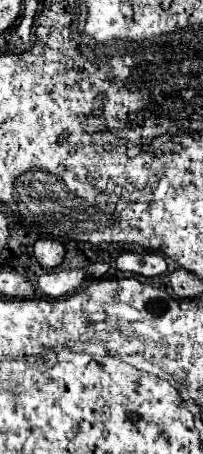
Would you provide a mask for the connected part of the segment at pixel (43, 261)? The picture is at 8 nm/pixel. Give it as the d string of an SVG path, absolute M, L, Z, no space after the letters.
M37 239L35 243L35 259L45 269L55 269L63 263L65 247L53 239Z

